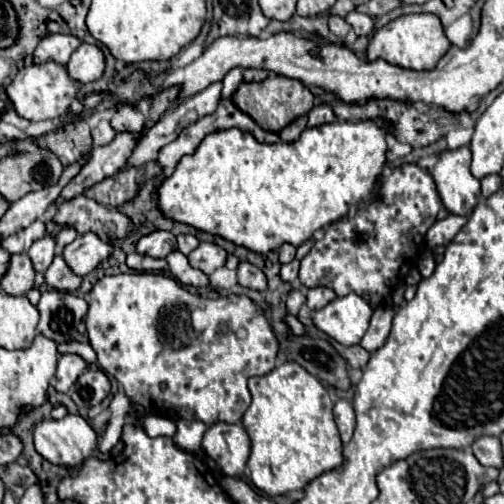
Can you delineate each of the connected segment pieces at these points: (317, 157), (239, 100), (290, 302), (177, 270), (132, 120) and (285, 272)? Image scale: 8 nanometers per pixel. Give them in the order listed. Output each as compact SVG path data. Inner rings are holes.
M337 120L303 130L295 142L277 144L261 144L251 134L243 134L239 128L213 132L199 144L195 154L183 156L173 174L159 184L159 210L169 220L223 236L225 240L259 254L277 250L285 242L299 246L309 240L315 230L337 222L353 206L357 206L361 198L373 192L385 162L385 134L387 126L383 126L381 120L355 124Z
M269 76L263 82L241 82L231 100L235 102L235 106L239 110L249 114L263 130L279 132L289 122L293 122L295 118L307 114L313 108L315 96L299 80L291 80L291 78L285 78L285 76Z
M291 290L291 292L289 292L289 298L287 298L287 310L289 310L289 314L297 316L299 308L301 308L303 304L305 304L305 294L303 294L301 290Z
M175 250L175 252L171 252L165 260L167 260L167 264L169 264L171 274L173 274L181 284L185 284L185 286L197 286L197 288L209 284L209 278L207 278L201 270L193 268L183 252Z
M123 104L117 108L115 116L111 118L111 126L119 132L123 130L129 130L129 132L135 132L139 134L143 130L143 124L145 124L145 118L141 116L139 108L131 106L131 104Z
M293 260L293 262L281 266L281 278L283 278L285 282L297 280L297 276L299 276L299 260Z

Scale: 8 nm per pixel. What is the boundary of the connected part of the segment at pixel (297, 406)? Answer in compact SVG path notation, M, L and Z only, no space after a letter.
M285 362L265 376L249 378L249 392L253 400L243 416L243 426L251 438L251 456L247 466L251 470L251 482L261 492L279 496L291 490L303 490L305 484L319 474L343 464L341 438L333 420L333 400L323 384L307 370L303 370L297 362Z

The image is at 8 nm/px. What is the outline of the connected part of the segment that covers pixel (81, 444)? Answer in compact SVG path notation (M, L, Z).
M67 414L61 420L43 420L33 432L35 450L55 466L79 468L97 452L99 438L81 416Z

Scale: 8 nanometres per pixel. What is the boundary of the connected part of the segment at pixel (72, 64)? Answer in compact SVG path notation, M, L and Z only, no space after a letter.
M81 44L67 62L67 70L81 84L95 82L105 74L105 54L97 44Z

